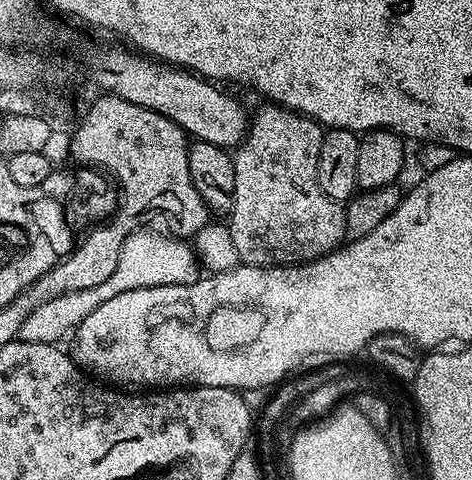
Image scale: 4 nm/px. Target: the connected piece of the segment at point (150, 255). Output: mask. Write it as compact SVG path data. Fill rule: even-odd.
M152 227L137 229L122 243L122 251L118 251L118 267L114 267L106 283L98 283L98 287L58 295L34 307L34 311L30 311L30 315L22 323L19 340L54 345L63 342L64 336L67 338L75 331L82 323L82 319L86 319L86 315L94 311L94 307L106 303L106 299L114 299L114 295L122 291L194 283L201 276L202 266L197 260L193 246L187 240L173 237L167 232L155 233L148 228Z

